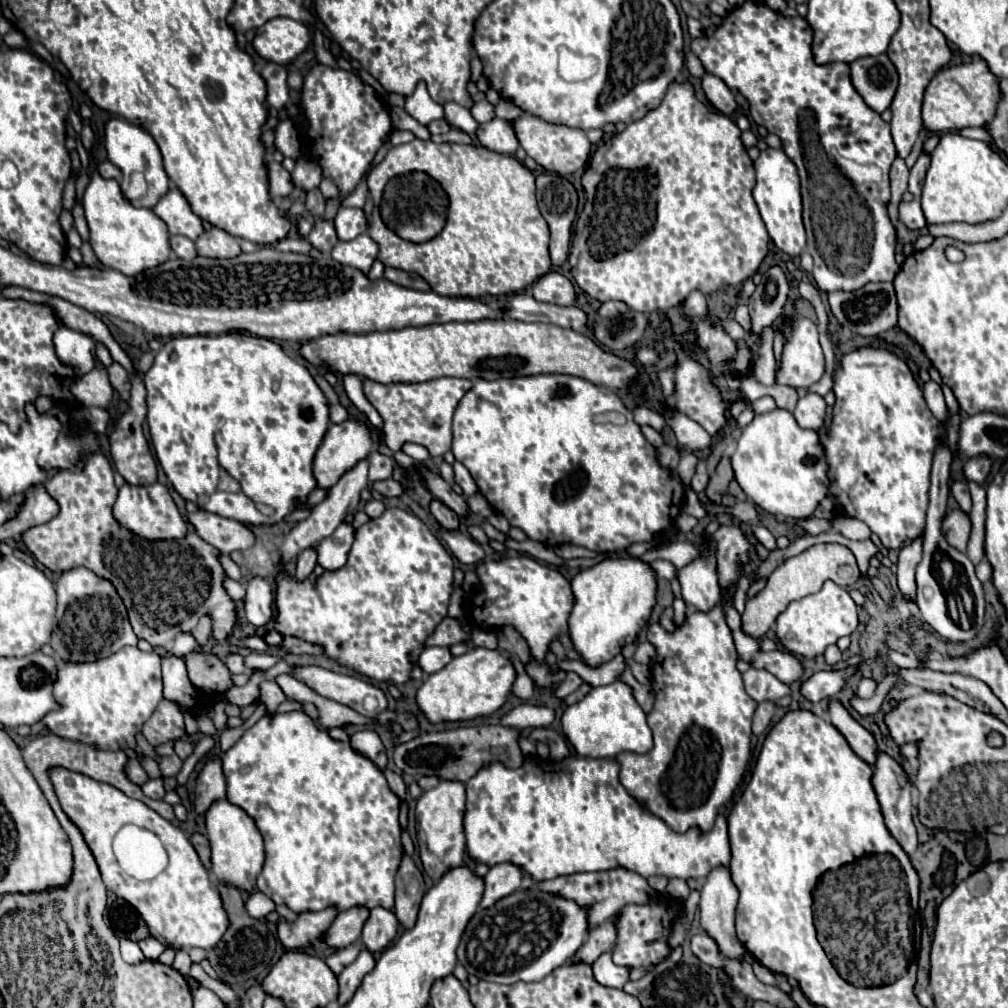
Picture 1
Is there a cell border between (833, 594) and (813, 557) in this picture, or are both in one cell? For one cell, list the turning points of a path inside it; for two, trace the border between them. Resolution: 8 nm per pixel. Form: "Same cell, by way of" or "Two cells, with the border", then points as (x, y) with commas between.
Two cells, with the border (774, 627), (777, 617), (787, 608), (787, 605), (792, 600), (802, 599), (807, 597), (807, 595), (818, 593), (828, 580), (849, 589)

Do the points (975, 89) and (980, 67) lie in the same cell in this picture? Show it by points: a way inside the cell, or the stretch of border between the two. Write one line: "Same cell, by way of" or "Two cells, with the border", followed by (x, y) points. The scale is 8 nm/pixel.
Same cell, by way of (969, 79)

